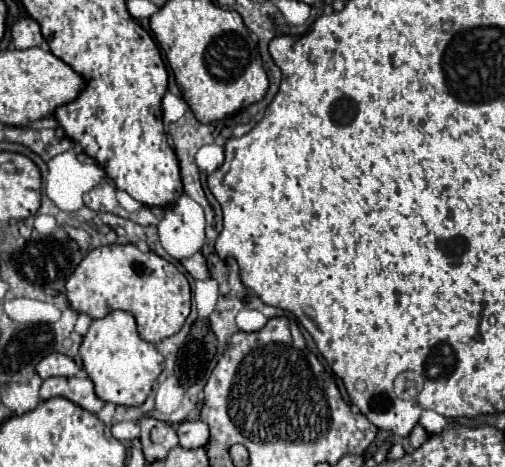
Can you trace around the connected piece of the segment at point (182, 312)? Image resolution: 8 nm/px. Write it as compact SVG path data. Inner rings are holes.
M109 244L91 250L73 276L65 282L69 308L87 314L91 320L103 318L113 310L131 312L137 320L139 336L151 344L181 330L191 310L191 290L187 278L167 260L153 252L143 252L135 244Z

